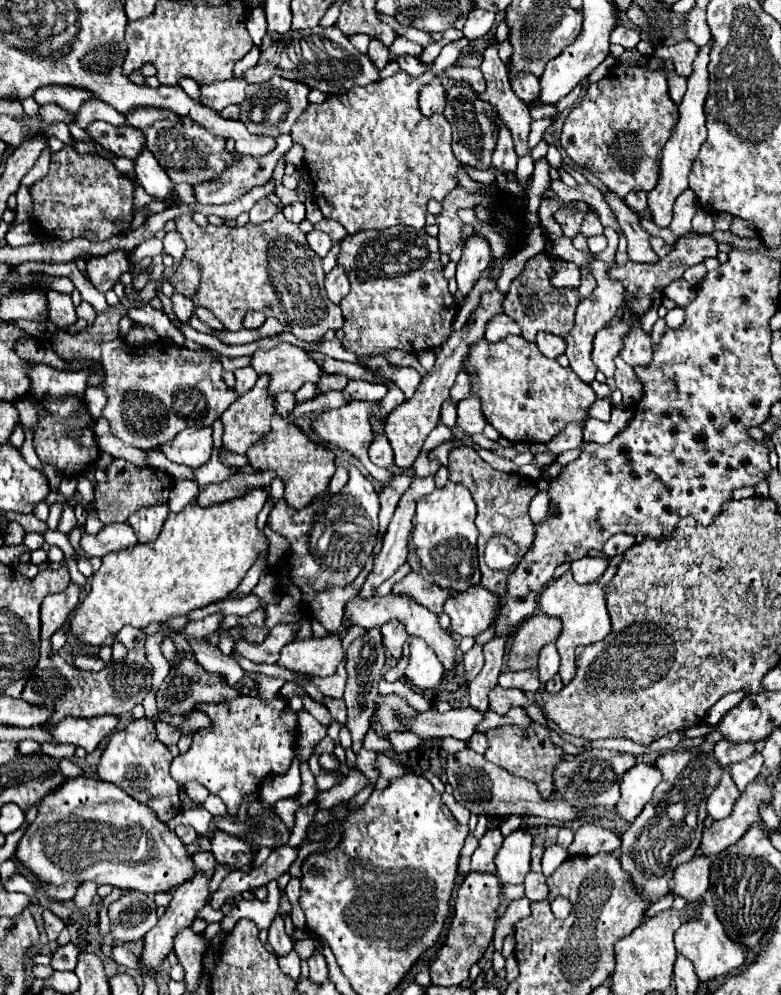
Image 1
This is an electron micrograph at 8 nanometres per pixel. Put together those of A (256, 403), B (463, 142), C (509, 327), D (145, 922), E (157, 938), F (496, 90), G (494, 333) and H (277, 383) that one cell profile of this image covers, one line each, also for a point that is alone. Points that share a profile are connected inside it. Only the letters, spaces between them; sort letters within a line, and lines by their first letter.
A
B
C G
D
E
F
H

